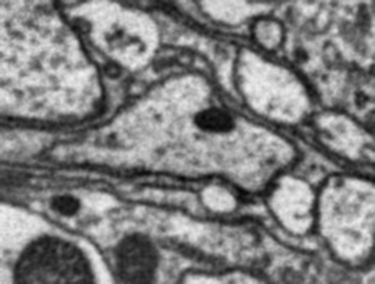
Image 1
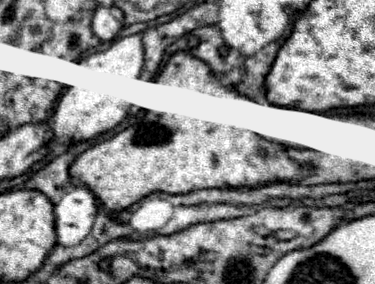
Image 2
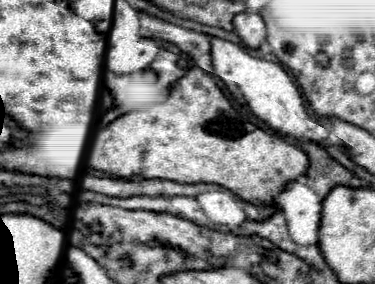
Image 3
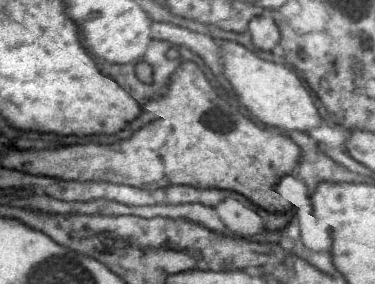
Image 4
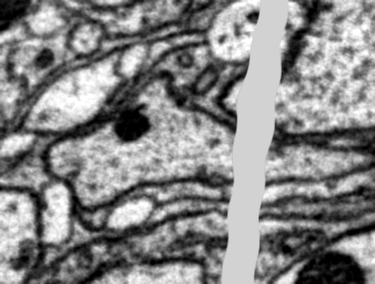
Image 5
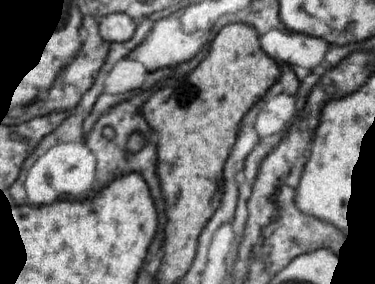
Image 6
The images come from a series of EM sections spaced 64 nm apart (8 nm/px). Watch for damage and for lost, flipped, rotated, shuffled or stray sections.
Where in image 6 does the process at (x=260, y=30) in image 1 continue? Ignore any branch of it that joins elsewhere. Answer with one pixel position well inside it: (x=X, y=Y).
(x=116, y=28)

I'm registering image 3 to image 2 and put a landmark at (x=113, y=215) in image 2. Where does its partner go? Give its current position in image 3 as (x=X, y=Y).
(x=258, y=206)

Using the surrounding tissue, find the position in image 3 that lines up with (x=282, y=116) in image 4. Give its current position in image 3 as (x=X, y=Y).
(x=293, y=125)

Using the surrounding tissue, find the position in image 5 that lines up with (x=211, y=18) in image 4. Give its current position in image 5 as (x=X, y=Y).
(x=144, y=23)

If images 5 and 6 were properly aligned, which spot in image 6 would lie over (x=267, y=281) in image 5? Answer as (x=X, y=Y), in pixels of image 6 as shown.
(x=301, y=244)

